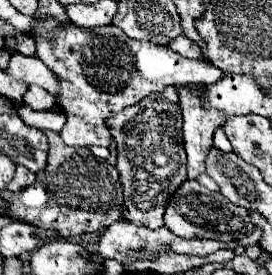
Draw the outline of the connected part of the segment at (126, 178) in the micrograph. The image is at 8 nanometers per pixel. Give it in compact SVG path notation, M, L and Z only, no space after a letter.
M167 87L159 95L149 95L107 121L117 143L117 171L123 185L123 221L147 225L147 229L163 227L167 201L187 179L181 109L177 101L177 89Z

